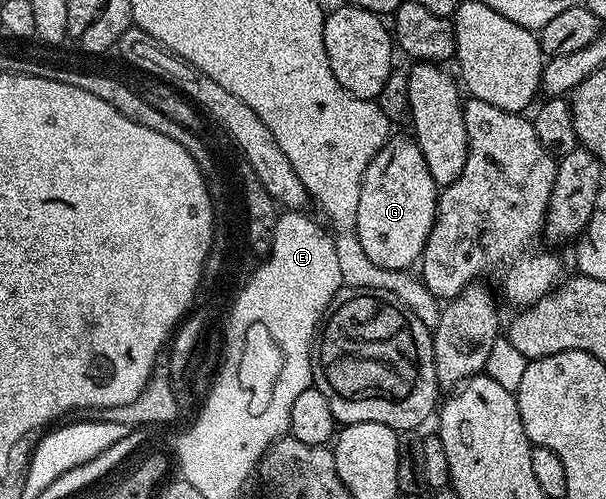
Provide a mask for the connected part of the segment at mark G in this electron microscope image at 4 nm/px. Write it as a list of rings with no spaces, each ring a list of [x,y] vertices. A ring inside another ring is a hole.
[[[397,135],[387,139],[376,153],[376,157],[372,157],[362,178],[356,242],[364,247],[364,253],[373,264],[383,269],[405,271],[413,268],[421,260],[422,250],[432,233],[432,225],[438,215],[440,189],[432,181],[432,173],[428,173],[428,165],[424,165],[424,153],[420,153],[418,144],[413,138],[406,136],[405,139],[404,136]]]

